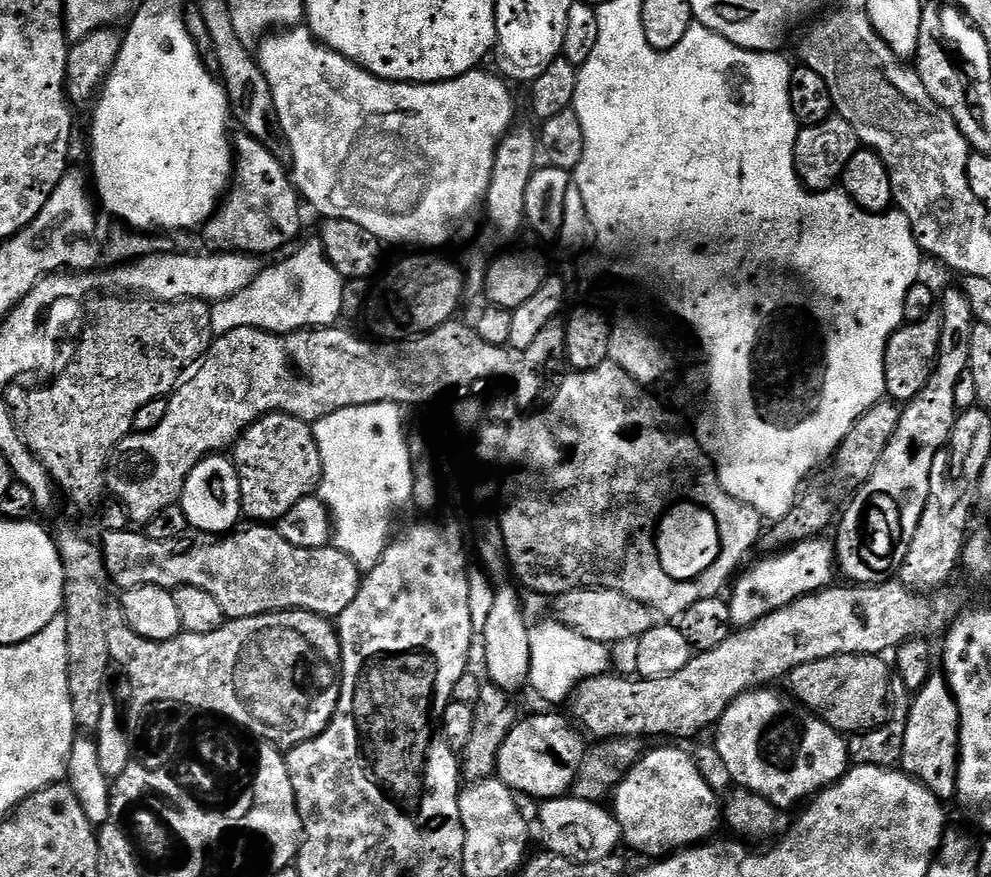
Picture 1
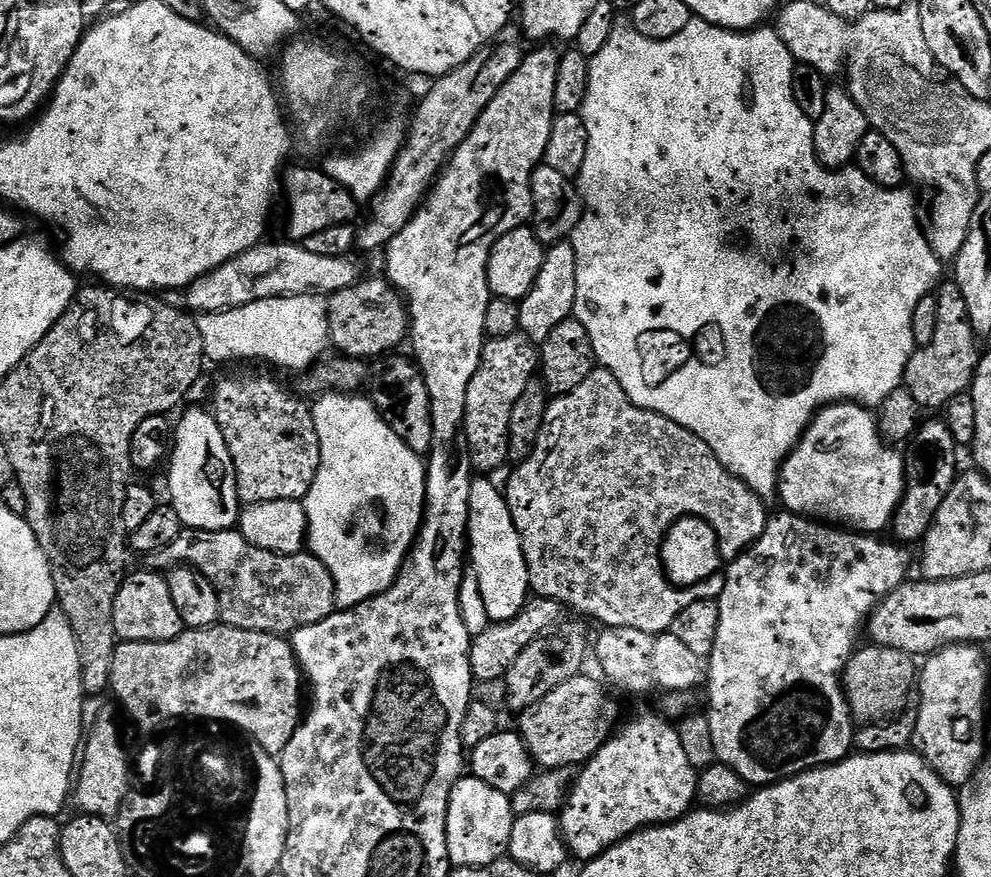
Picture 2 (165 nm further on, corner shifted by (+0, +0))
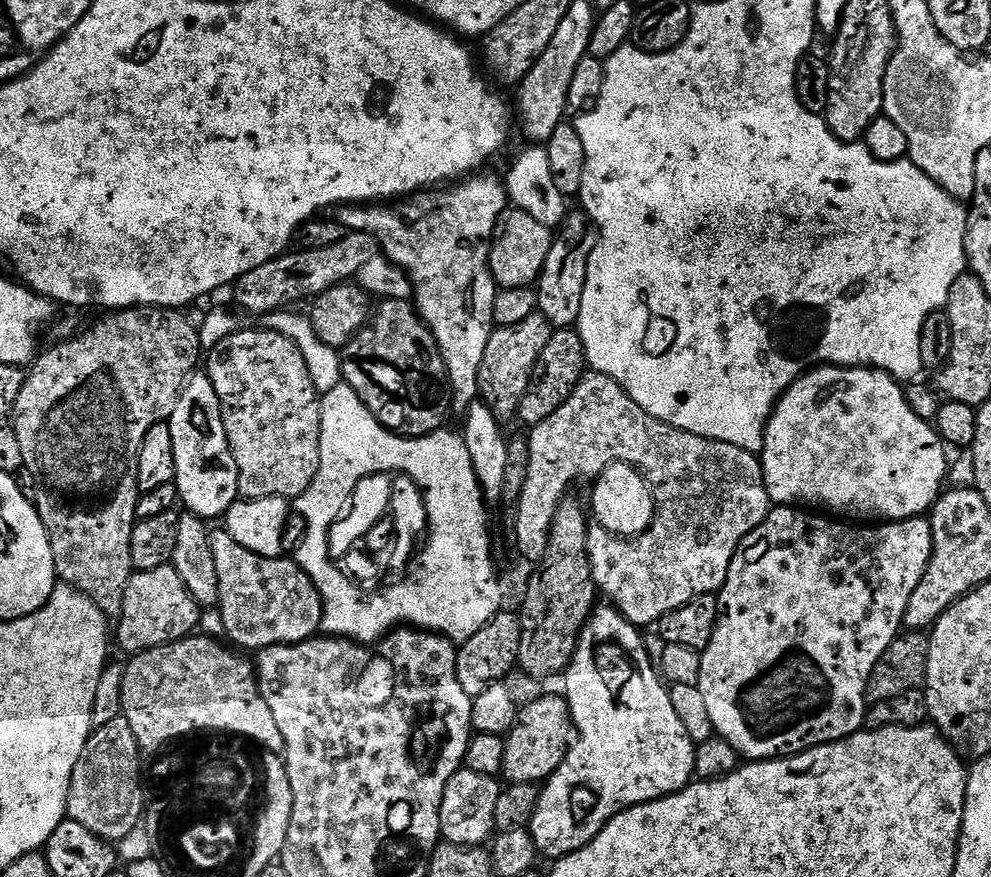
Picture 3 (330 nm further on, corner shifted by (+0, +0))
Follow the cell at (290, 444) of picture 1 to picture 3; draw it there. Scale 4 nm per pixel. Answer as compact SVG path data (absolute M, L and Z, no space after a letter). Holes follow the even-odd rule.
M237 330L233 332L231 336L226 337L222 342L218 342L218 346L214 346L207 353L206 364L208 360L208 368L206 368L206 375L210 378L210 382L218 394L222 422L226 426L226 438L230 442L230 450L234 454L234 462L238 466L240 496L245 500L274 498L275 496L295 498L301 496L301 494L308 489L310 482L314 482L314 478L319 470L321 393L316 391L314 382L310 378L310 370L306 366L306 358L302 358L302 350L298 350L298 346L294 342L290 342L290 338L286 338L282 334L269 332L267 330L259 331L260 332L243 332L243 330Z

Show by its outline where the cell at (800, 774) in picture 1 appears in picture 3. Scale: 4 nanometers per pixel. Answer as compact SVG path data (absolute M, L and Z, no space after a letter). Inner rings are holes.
M776 506L769 511L768 517L752 531L746 539L740 543L740 549L734 554L732 565L728 571L728 577L724 583L724 587L718 593L720 602L720 618L716 621L716 629L714 630L714 638L710 638L710 642L704 647L700 657L700 683L698 685L702 698L706 698L707 711L715 728L715 735L721 736L726 742L730 742L730 746L734 746L734 750L740 753L741 757L747 758L749 761L757 760L779 760L781 756L797 756L799 752L805 752L811 748L817 748L823 744L829 744L835 740L844 740L847 736L853 736L864 728L864 713L870 707L870 697L868 695L868 679L872 676L874 666L882 658L882 654L886 654L886 650L895 642L902 632L904 615L906 614L906 606L910 602L910 598L914 594L914 590L918 590L918 582L922 582L922 578L928 569L928 563L932 560L932 522L928 518L917 518L914 520L897 520L895 522L880 522L875 526L857 526L852 522L841 522L836 518L829 518L824 514L817 514L812 510L801 510L796 506Z

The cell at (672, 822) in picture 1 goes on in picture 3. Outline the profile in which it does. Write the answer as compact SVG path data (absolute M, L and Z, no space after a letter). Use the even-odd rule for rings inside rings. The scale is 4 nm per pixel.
M615 606L597 607L592 615L588 617L588 623L580 631L580 640L576 643L576 652L572 655L572 662L568 666L568 671L563 673L564 680L563 691L566 693L568 709L572 711L572 723L574 725L574 739L569 747L566 758L554 774L543 781L540 788L540 797L538 806L532 815L530 831L532 841L536 844L537 853L541 857L552 856L559 858L569 856L571 852L577 852L580 848L585 848L602 829L607 826L608 821L614 819L619 812L624 812L628 808L633 808L639 804L649 804L655 800L661 800L664 796L672 796L675 792L680 792L687 788L694 780L694 754L696 753L696 744L686 732L686 727L678 718L678 710L674 710L671 691L666 687L657 665L648 657L648 648L644 645L644 640L640 637L641 629L637 625L630 623Z

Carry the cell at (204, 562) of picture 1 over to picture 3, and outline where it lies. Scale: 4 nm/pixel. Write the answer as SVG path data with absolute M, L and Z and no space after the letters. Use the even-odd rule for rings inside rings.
M227 530L212 532L212 549L214 562L218 565L218 612L224 615L227 639L233 645L259 650L275 644L301 644L321 631L323 598L295 559L275 560L254 554L246 550L246 546L238 546Z

